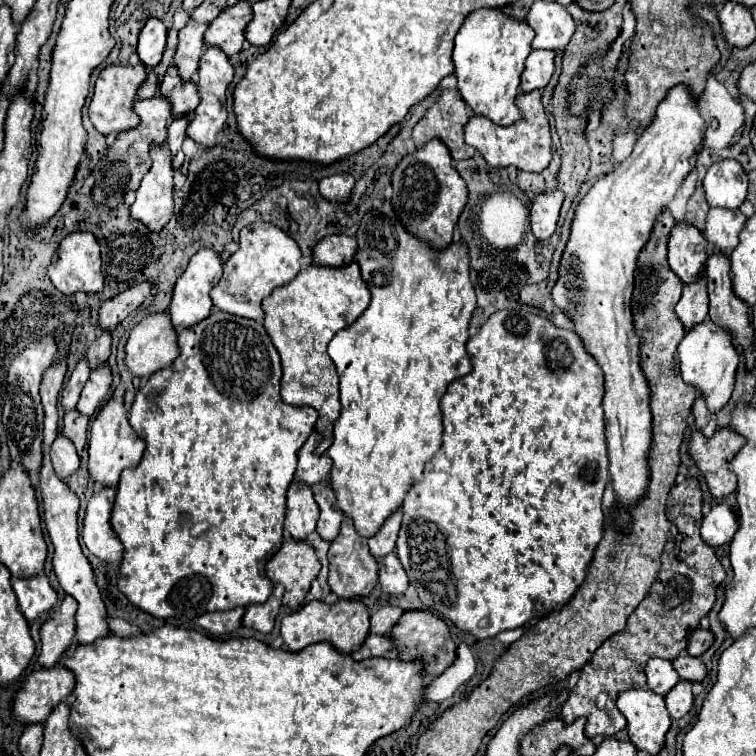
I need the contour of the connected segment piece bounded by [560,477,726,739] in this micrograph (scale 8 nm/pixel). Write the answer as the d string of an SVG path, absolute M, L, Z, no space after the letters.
M688 477L684 483L676 485L670 491L666 511L668 519L682 531L682 541L668 539L668 545L662 553L662 569L658 581L652 585L650 593L634 609L634 613L628 617L626 629L612 635L602 643L600 649L596 649L592 659L582 669L578 685L568 693L560 708L560 717L564 719L564 723L572 723L578 717L588 719L586 735L590 739L594 739L596 735L612 737L614 733L626 727L624 715L616 707L620 691L640 689L646 685L644 667L650 657L674 661L686 649L688 635L712 609L716 601L716 587L726 577L724 567L716 557L716 551L700 541L702 489L698 479Z

